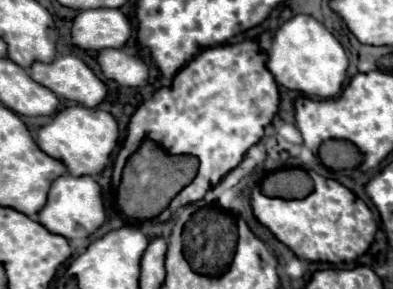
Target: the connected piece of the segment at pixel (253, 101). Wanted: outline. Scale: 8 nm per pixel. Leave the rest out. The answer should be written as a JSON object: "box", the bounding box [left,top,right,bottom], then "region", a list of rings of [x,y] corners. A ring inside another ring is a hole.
{"box":[113,41,280,223],"region":[[[242,41],[242,43],[234,43],[234,45],[208,47],[200,55],[196,55],[184,69],[178,71],[178,75],[172,81],[172,87],[158,89],[132,115],[120,153],[114,161],[113,187],[115,189],[119,187],[123,168],[130,155],[138,149],[140,141],[144,141],[144,137],[152,137],[154,141],[160,141],[160,145],[164,145],[164,149],[168,149],[168,153],[188,153],[188,155],[196,155],[200,159],[200,169],[198,169],[196,179],[170,201],[170,205],[156,217],[156,221],[162,223],[162,221],[170,219],[170,215],[178,207],[200,201],[204,197],[204,193],[210,187],[214,187],[228,171],[232,171],[242,161],[246,151],[264,137],[266,125],[278,113],[280,93],[278,93],[278,85],[276,85],[272,73],[266,67],[266,61],[268,61],[268,55],[260,49],[258,41]]]}

